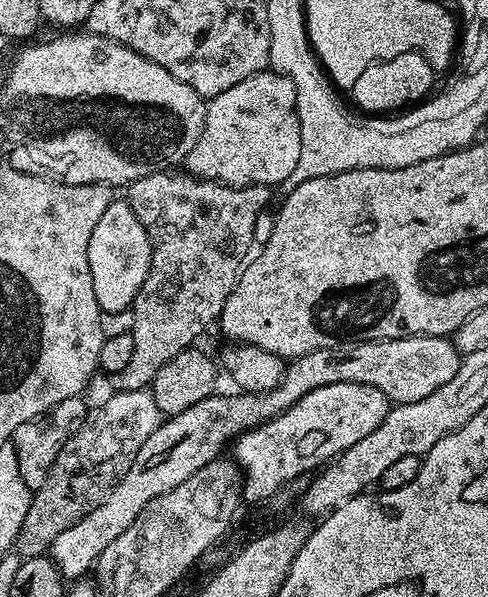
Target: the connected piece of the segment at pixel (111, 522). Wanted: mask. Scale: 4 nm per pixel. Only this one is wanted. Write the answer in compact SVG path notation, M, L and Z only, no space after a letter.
M409 336L399 340L344 342L331 348L312 350L306 356L297 357L293 362L287 363L285 374L270 392L238 390L233 393L235 396L215 394L204 398L204 402L196 402L196 406L188 406L188 410L184 410L180 414L165 417L159 423L158 428L152 430L152 434L148 434L148 442L144 442L144 446L140 446L140 454L136 454L136 462L132 462L132 466L128 466L128 474L120 477L113 490L104 498L104 502L100 502L100 506L96 506L96 510L92 510L92 514L84 514L84 518L80 518L80 522L76 522L76 526L68 526L68 530L64 530L64 534L60 534L56 538L48 555L67 581L77 581L79 578L85 577L82 575L86 571L89 573L95 567L100 554L116 538L120 537L124 530L132 526L136 518L139 518L141 511L153 499L187 481L206 463L219 459L225 453L222 451L225 448L227 451L228 445L237 440L242 433L249 428L259 428L264 422L276 418L284 410L288 410L296 402L300 402L300 398L304 398L304 394L308 394L312 390L320 390L320 386L332 386L336 382L364 382L364 386L376 386L376 390L383 392L394 404L420 402L420 398L428 398L428 394L432 394L432 390L440 390L440 386L444 386L444 382L456 378L456 370L460 370L462 358L463 355L455 346L453 339L445 336Z

